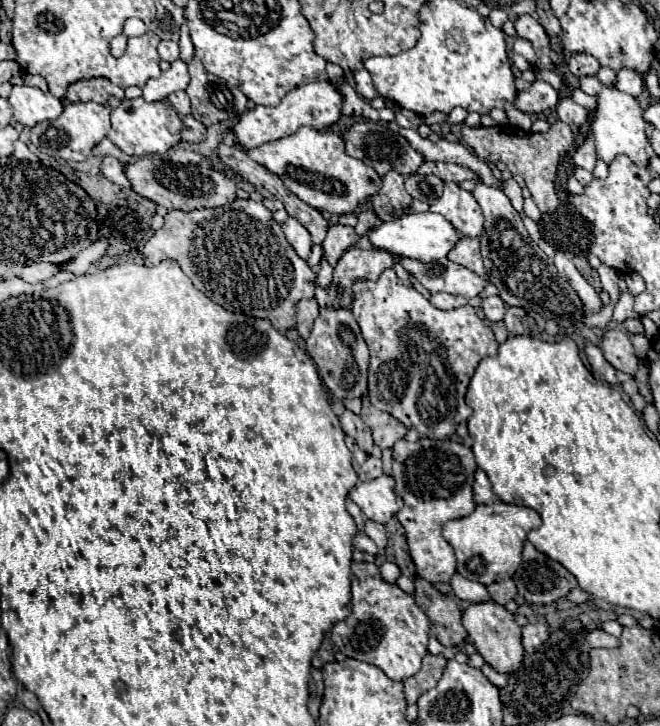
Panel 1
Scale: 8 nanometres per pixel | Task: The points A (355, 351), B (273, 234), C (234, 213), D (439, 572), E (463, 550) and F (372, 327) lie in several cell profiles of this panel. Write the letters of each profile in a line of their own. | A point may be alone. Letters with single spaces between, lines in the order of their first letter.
A
B C
D
E
F

